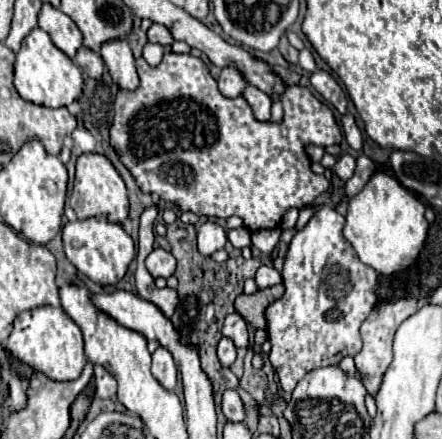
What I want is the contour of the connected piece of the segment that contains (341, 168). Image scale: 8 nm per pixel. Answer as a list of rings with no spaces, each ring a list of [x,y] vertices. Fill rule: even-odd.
[[[341,155],[337,159],[337,163],[333,165],[333,171],[335,171],[337,177],[341,177],[343,181],[347,181],[353,175],[353,171],[355,171],[355,159],[351,155]]]

